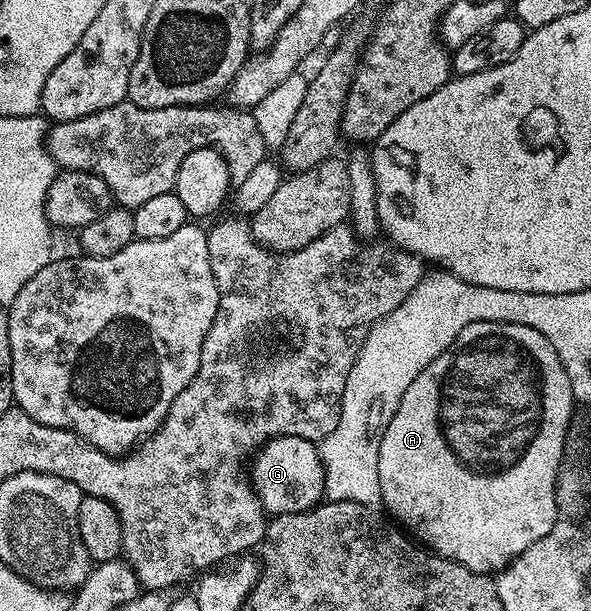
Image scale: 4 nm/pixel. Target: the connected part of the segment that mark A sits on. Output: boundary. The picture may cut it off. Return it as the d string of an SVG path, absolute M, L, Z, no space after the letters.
M474 321L474 325L466 325L466 329L462 329L462 333L454 337L451 345L438 357L434 357L434 361L430 361L430 365L426 365L426 369L422 369L418 377L414 377L414 385L410 385L410 389L402 393L402 401L390 425L386 425L378 449L378 485L383 506L388 506L387 514L409 536L415 537L425 548L444 559L453 559L456 563L466 565L466 569L483 575L503 571L514 557L530 549L534 541L546 537L546 533L550 533L550 529L554 529L558 521L556 478L564 452L564 438L568 436L568 424L571 423L573 414L570 377L566 377L566 369L562 369L562 361L558 361L554 345L550 345L550 341L546 341L546 337L538 333L538 329L502 321Z

